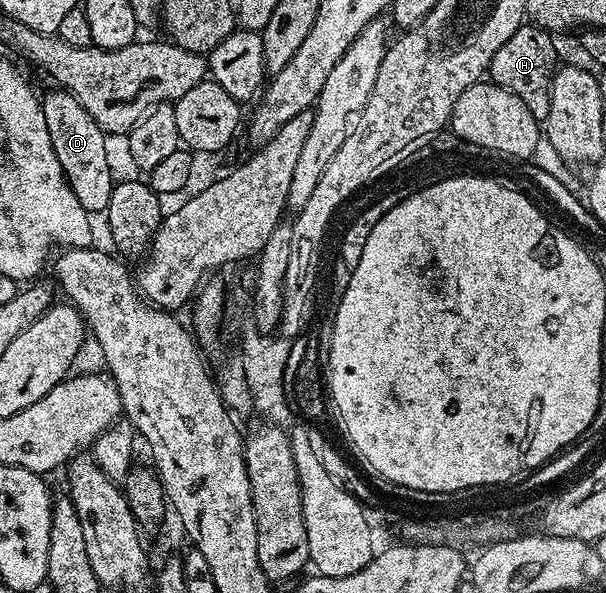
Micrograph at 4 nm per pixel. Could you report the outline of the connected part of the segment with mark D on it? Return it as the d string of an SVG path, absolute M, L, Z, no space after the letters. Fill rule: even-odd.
M53 87L49 94L44 94L41 106L43 119L47 119L47 131L51 135L51 147L55 147L59 167L63 167L63 175L71 191L75 191L75 199L83 203L90 215L104 214L107 203L111 203L111 191L115 184L115 176L109 170L109 149L105 146L107 135L99 123L87 115L83 103L60 87Z

